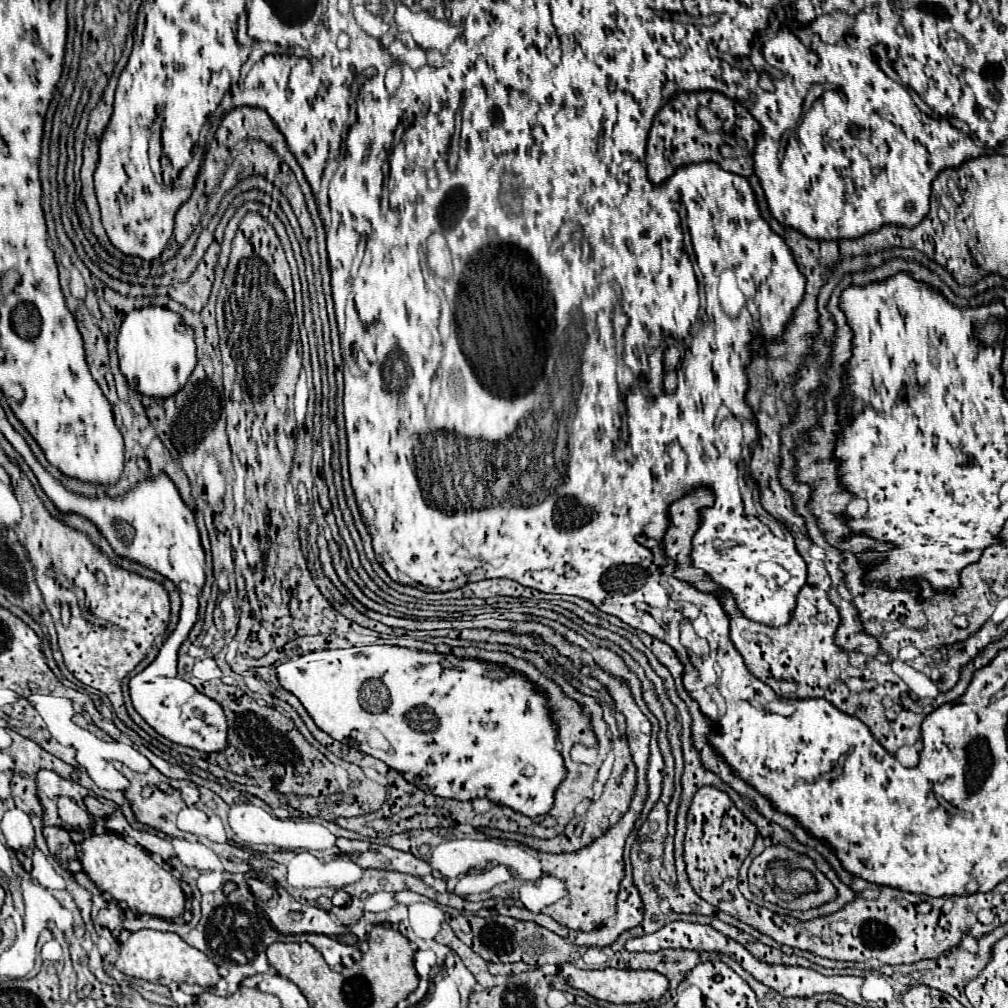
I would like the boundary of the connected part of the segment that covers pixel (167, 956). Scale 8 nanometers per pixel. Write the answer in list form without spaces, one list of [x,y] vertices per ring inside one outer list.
[[[142,929],[130,935],[130,939],[122,945],[120,957],[116,961],[116,969],[122,971],[128,977],[146,979],[160,985],[172,985],[172,983],[196,983],[202,987],[216,987],[220,981],[216,965],[198,949],[190,947],[184,939],[180,939],[176,933],[162,933],[152,929]]]

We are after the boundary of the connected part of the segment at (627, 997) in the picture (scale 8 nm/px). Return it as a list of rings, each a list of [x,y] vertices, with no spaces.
[[[564,963],[562,975],[570,987],[582,989],[592,997],[602,999],[602,1001],[610,1001],[610,1003],[656,1001],[656,999],[662,999],[670,987],[666,977],[662,973],[654,973],[654,971],[632,971],[632,969],[612,969],[612,967],[598,969],[598,971],[584,971],[572,963]]]

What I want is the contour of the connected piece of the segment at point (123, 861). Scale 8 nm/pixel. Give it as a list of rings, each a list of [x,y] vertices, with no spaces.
[[[104,833],[94,835],[80,843],[80,863],[84,873],[100,887],[110,893],[116,901],[126,901],[128,909],[136,915],[154,915],[162,919],[176,919],[184,911],[184,891],[178,885],[178,879],[168,873],[164,867],[154,863],[150,855],[146,855],[140,847],[128,843],[126,839]]]

